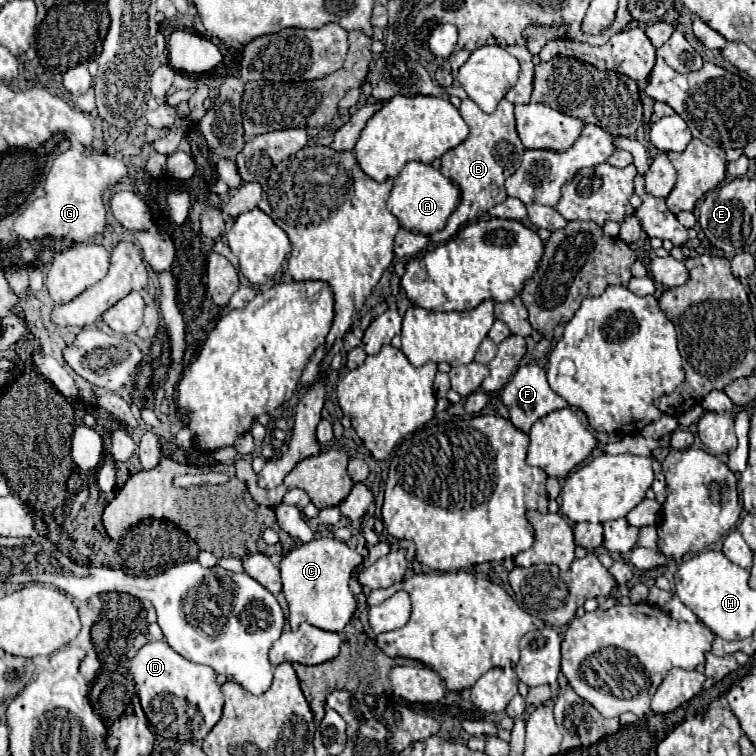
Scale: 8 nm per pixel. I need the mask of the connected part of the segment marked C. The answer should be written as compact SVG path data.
M324 536L314 538L298 548L292 548L280 562L282 592L290 608L290 628L296 630L302 622L308 622L326 632L342 632L352 620L358 606L354 594L348 588L350 572L362 562L362 556L346 546L346 542Z

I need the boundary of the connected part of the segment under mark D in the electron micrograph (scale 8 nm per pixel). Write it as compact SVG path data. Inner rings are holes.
M148 642L132 658L132 674L136 682L136 694L150 726L162 738L172 740L202 740L222 716L224 696L214 680L214 670L204 664L194 664L174 652L166 642ZM190 704L202 714L204 722L190 718Z

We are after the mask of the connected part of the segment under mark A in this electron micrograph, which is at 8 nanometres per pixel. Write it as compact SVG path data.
M408 162L402 172L394 178L394 188L388 198L388 210L398 218L402 228L410 232L424 232L430 236L446 226L446 220L460 204L460 190L458 186L446 178L440 170L432 168L430 164L422 162Z

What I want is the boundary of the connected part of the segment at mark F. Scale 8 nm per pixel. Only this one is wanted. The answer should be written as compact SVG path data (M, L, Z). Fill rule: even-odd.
M536 362L520 366L506 382L502 388L502 402L510 410L510 422L522 432L528 432L538 418L568 406L564 398L550 390L546 370Z

